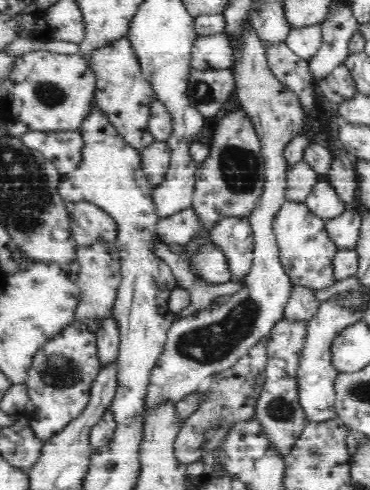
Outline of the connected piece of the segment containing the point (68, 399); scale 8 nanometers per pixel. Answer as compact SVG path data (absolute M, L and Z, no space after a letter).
M73 320L71 325L54 334L38 349L23 385L30 399L23 415L28 418L37 438L47 441L84 411L90 400L93 381L100 371L96 334L79 320Z

